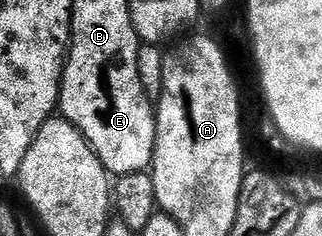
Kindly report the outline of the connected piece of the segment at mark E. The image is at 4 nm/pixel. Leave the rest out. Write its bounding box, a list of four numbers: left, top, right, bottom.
[57,32,157,177]

